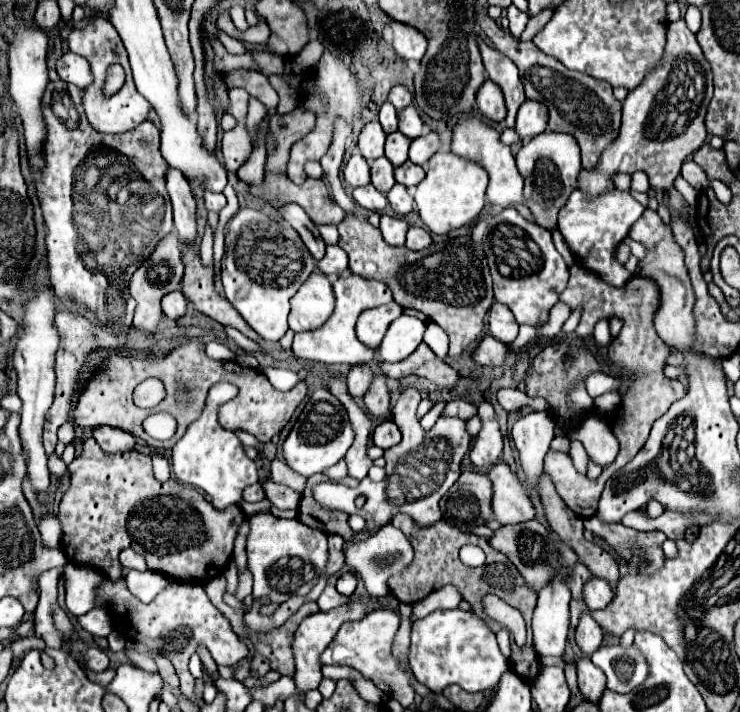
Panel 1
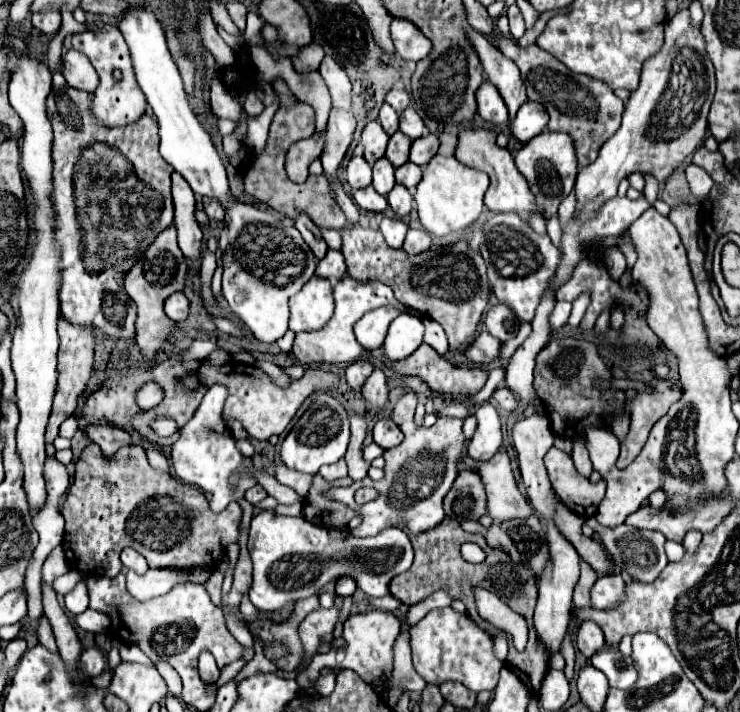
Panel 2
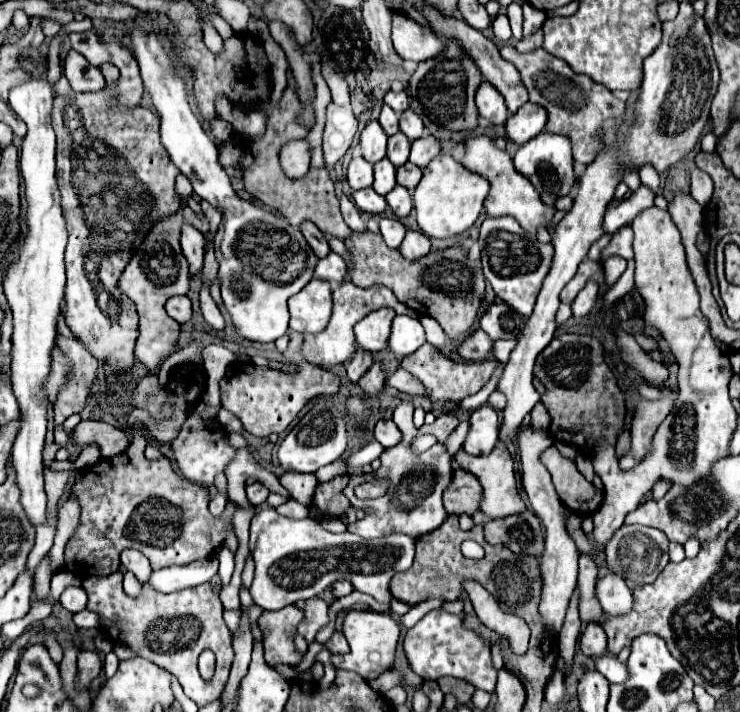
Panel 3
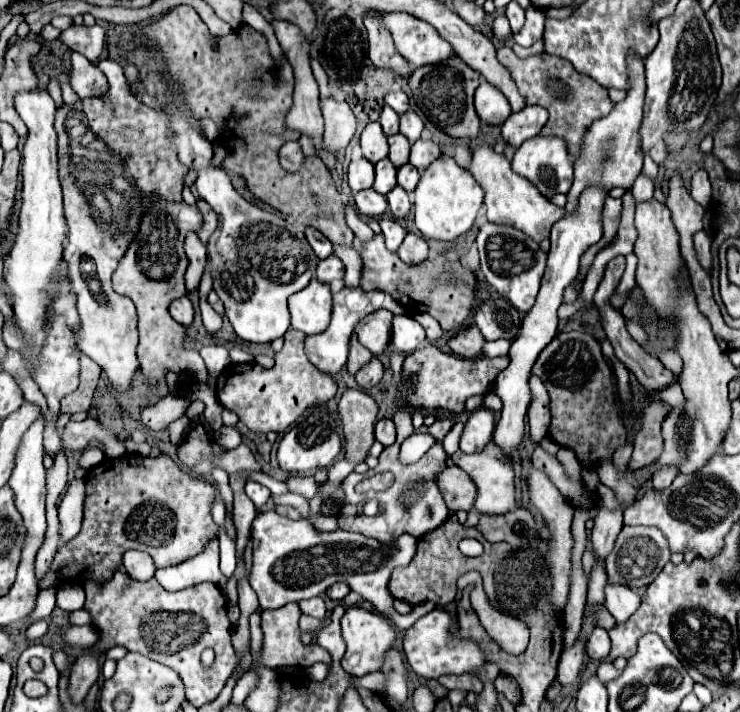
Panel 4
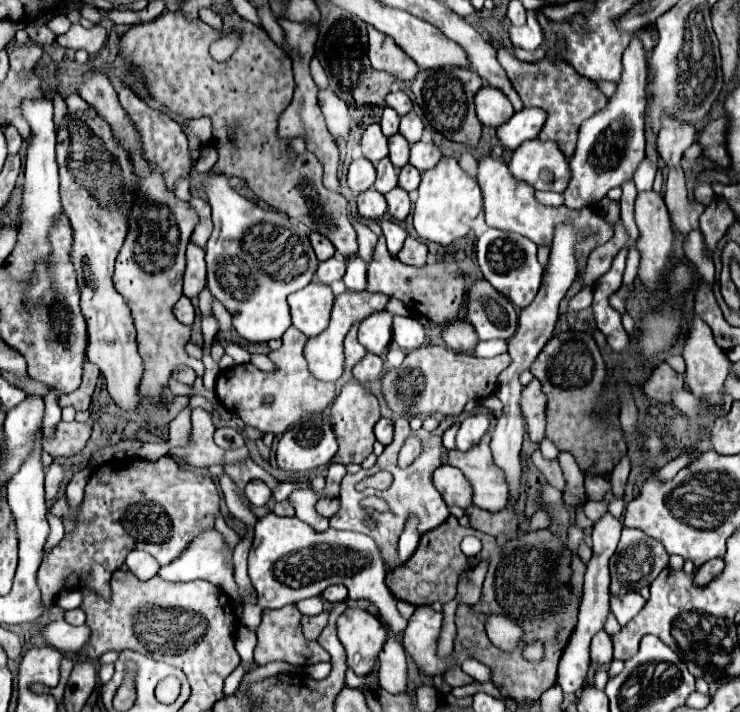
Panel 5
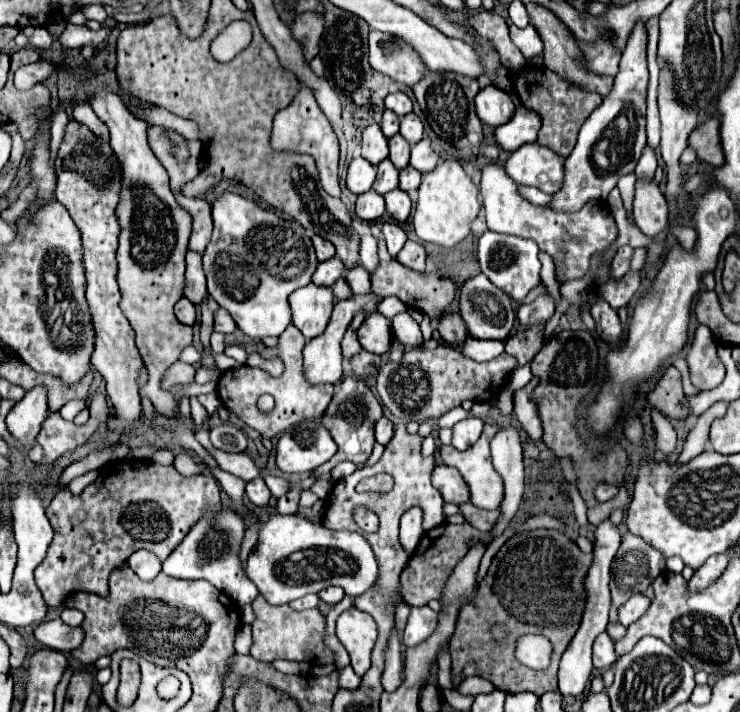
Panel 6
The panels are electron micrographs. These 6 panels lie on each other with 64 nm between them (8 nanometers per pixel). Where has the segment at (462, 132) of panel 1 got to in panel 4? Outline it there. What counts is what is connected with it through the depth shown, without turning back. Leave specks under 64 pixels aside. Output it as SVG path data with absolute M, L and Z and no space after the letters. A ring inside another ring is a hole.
M486 142L478 144L472 150L472 160L468 170L472 172L472 176L480 182L480 186L484 188L486 196L484 196L484 206L486 206L486 216L490 222L504 222L504 224L512 224L516 228L520 228L524 234L532 236L532 240L540 242L542 238L548 236L552 224L556 220L560 220L560 216L566 216L566 210L556 208L550 200L546 200L534 186L532 182L528 182L526 178L518 176L512 166L510 160L504 154L496 154L494 148L490 148Z

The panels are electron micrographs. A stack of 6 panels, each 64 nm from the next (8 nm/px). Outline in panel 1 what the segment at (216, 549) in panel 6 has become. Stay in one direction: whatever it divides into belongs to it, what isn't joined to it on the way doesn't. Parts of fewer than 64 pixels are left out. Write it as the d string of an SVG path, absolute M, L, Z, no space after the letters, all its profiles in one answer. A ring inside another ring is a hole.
M130 570L124 580L126 580L126 588L142 602L152 602L154 596L170 584L168 576L152 570L144 570L144 572Z

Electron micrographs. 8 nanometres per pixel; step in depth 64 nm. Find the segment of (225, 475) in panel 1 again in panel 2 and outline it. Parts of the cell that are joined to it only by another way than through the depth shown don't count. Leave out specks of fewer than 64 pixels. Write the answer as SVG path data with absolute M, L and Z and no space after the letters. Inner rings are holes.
M214 384L206 392L200 408L194 418L180 430L180 440L172 446L172 466L176 476L200 490L206 490L210 496L210 506L214 512L224 510L230 502L238 502L244 498L244 492L256 484L252 474L252 460L242 456L236 448L236 438L230 434L228 426L220 418L220 410L228 397L228 389L222 384ZM232 476L236 480L232 482Z

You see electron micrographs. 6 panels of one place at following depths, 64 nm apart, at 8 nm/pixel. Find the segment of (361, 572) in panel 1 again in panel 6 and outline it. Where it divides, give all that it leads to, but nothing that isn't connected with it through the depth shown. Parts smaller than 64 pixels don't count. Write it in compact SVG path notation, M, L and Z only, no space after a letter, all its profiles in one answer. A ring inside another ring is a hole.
M410 508L400 522L400 534L404 534L404 552L412 554L424 534L422 530L422 514L420 508ZM272 514L260 524L258 542L248 556L246 576L256 584L268 604L290 604L306 594L318 594L328 586L340 586L356 598L378 582L378 562L368 540L358 532L336 532L292 514ZM394 628L386 646L386 662L384 662L384 672L382 672L382 686L386 692L398 690L402 684L402 674L404 674L404 656L401 637L398 636L398 630Z

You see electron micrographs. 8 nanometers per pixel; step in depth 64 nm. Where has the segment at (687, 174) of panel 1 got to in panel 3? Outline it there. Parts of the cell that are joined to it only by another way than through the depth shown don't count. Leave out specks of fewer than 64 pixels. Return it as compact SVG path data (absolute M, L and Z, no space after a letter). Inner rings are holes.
M692 168L690 170L690 196L702 206L712 196L712 178L700 168Z

